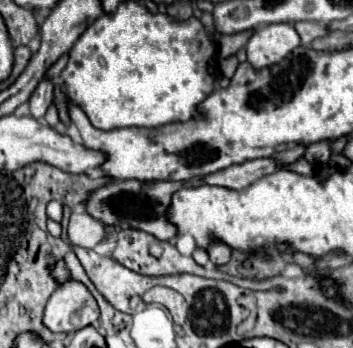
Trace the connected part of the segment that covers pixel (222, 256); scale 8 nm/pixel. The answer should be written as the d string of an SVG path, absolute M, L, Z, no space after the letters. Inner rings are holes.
M212 242L210 248L208 248L208 256L210 256L210 260L212 260L216 266L228 264L230 254L232 254L232 250L230 250L226 244L220 244L220 242Z

